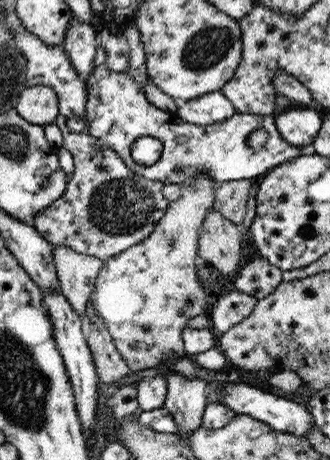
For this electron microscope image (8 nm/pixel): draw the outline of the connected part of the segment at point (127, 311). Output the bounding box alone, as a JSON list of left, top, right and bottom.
[90,173,217,371]

